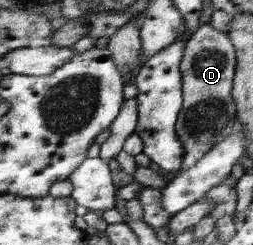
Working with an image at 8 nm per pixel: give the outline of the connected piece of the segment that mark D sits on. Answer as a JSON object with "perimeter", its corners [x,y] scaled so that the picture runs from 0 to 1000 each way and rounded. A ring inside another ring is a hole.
{"perimeter":[[[810,90],[755,139],[735,176],[715,249],[719,286],[719,457],[708,465],[704,567],[735,616],[723,682],[680,706],[692,722],[767,682],[818,616],[858,584],[905,563],[937,490],[937,429],[921,396],[925,306],[937,298],[937,200],[897,131],[866,127],[842,98]]]}

